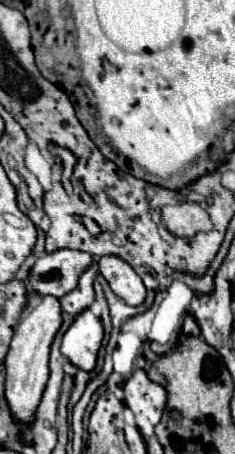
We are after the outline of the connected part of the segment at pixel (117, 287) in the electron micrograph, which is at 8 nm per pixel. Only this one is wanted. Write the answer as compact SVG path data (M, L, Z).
M105 255L99 259L99 273L105 277L109 287L117 297L121 297L129 305L141 305L145 301L145 285L141 277L133 271L129 263L121 257Z

